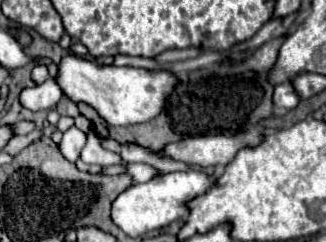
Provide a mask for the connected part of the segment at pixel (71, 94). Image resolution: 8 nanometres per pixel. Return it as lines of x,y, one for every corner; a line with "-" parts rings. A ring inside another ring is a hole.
68,53
58,63
56,83
60,85
62,93
70,101
74,101
74,103
84,101
84,103
92,105
106,123
110,123
110,125
134,125
134,123
146,123
146,121
152,121
154,117
158,117
164,111
164,107
166,107
170,95
174,93
174,89
182,83
182,79
180,79
180,75
176,75
172,71
152,71
152,69
140,69
140,67
98,65
96,61
88,61
84,57

